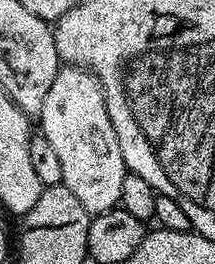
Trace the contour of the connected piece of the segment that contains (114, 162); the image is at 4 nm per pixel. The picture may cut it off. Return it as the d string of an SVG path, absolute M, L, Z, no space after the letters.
M60 67L49 94L45 94L45 106L37 117L41 135L57 149L61 162L63 185L77 197L77 202L92 214L108 212L121 198L121 182L128 171L121 158L121 146L117 142L117 130L109 122L109 110L105 106L99 81L86 68Z

